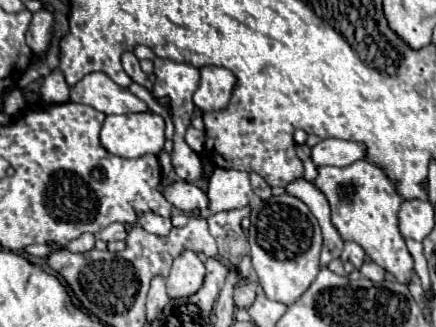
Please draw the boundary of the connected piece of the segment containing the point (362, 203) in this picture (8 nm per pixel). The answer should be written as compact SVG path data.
M356 161L348 167L328 167L328 165L324 165L324 167L318 167L318 177L314 179L314 185L328 199L330 209L332 209L332 225L338 229L340 237L344 241L358 243L376 265L380 265L388 273L392 273L396 281L408 285L412 275L414 275L414 259L408 253L404 237L398 231L398 209L404 203L404 197L398 195L394 181L384 173L384 169L380 169L378 165L374 165L370 161Z

